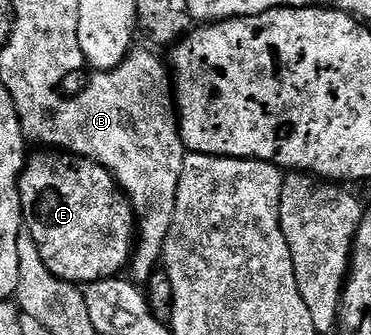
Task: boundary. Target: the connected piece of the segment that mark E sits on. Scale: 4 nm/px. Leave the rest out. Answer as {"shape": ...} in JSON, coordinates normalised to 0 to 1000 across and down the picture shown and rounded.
{"shape":[[[100,454],[100,460],[75,475],[67,504],[57,513],[57,528],[46,534],[46,585],[51,594],[51,624],[57,630],[57,660],[65,684],[84,693],[84,707],[102,734],[105,764],[113,767],[116,788],[132,803],[148,827],[167,830],[173,839],[205,848],[237,848],[264,842],[280,830],[313,830],[345,797],[353,779],[353,761],[364,743],[364,654],[358,648],[358,618],[350,615],[340,582],[332,576],[315,540],[291,507],[264,496],[243,472],[216,472],[210,460],[183,454]]]}

